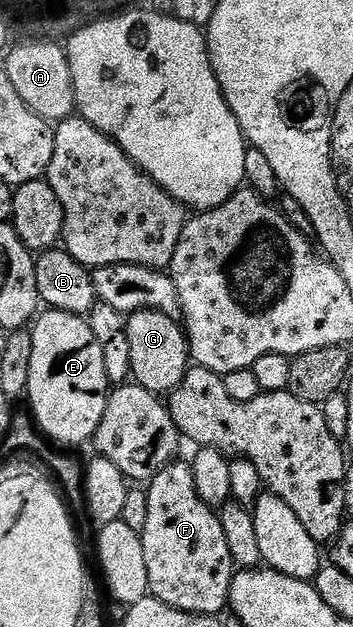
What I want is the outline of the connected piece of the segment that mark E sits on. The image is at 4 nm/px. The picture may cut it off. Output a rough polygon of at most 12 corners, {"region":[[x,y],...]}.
{"region":[[83,316],[33,320],[32,418],[89,444],[112,390]]}

